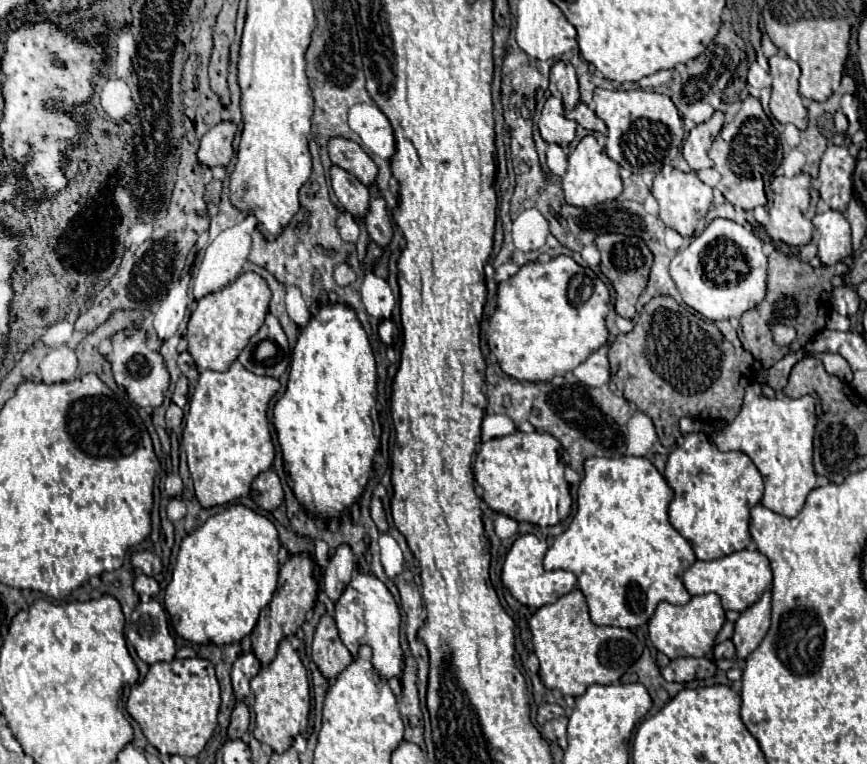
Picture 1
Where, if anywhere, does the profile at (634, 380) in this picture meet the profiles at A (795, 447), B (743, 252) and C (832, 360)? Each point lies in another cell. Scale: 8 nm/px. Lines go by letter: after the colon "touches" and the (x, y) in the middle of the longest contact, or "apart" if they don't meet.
A: touches (741, 403)
B: touches (702, 316)
C: apart

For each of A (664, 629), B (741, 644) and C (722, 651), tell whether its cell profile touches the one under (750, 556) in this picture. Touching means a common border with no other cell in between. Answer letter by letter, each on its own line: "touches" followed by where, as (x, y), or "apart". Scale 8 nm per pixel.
A: touches (715, 594)
B: touches (755, 602)
C: apart

